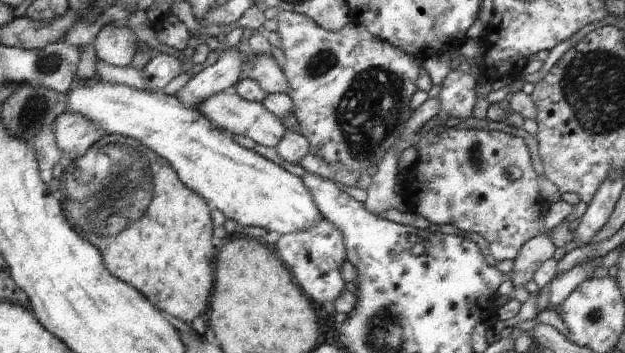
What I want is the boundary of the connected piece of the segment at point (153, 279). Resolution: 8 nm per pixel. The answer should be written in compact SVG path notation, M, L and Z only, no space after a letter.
M105 135L84 158L67 161L64 176L67 179L67 196L61 198L61 202L65 206L66 216L81 237L99 248L111 273L115 272L115 276L127 280L127 284L135 284L135 288L139 288L139 292L143 292L157 308L163 308L179 320L195 322L205 314L215 288L215 260L219 256L219 248L213 244L213 206L183 183L169 160L136 139Z

